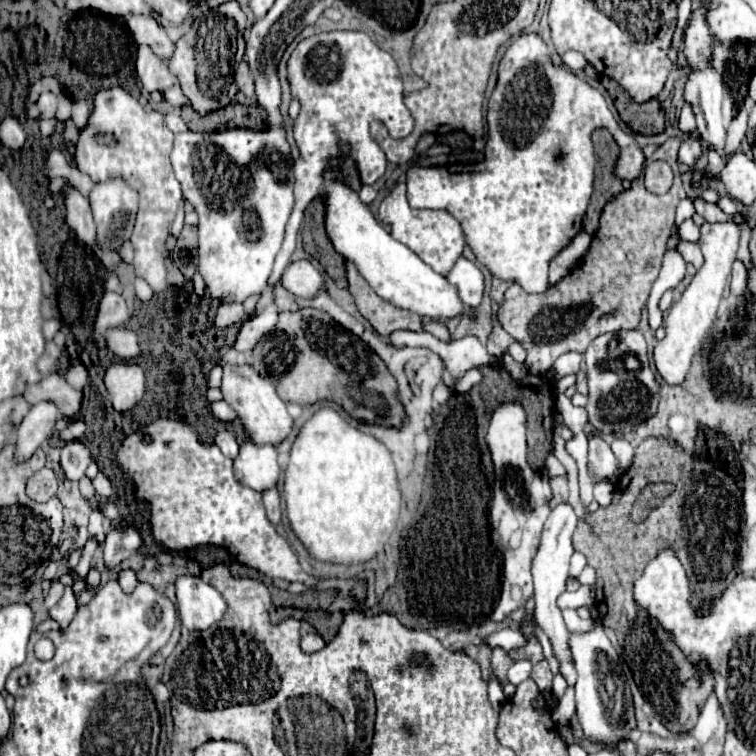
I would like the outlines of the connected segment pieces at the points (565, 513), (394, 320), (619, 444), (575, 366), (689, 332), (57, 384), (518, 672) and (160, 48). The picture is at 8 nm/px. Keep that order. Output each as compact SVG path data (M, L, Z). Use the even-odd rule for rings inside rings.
M559 503L553 507L549 519L545 521L545 531L541 535L541 545L539 551L533 559L533 583L535 583L535 617L539 627L545 631L545 635L551 639L553 653L559 661L559 669L565 675L569 685L575 685L575 667L571 661L571 651L569 651L569 631L563 623L561 609L555 605L557 597L567 589L567 577L569 577L569 559L573 555L573 533L577 529L579 517L573 509L571 503Z
M349 261L345 265L347 265L349 293L353 295L359 313L373 325L373 329L379 335L391 333L395 329L409 329L409 331L427 331L441 341L451 341L451 333L443 321L433 321L433 319L423 321L419 315L413 315L411 311L393 307L391 303L379 299L373 287L369 287L365 279L361 279L357 267Z
M617 437L617 439L613 439L611 449L613 449L617 461L621 463L621 467L627 469L631 465L631 461L633 461L633 455L635 455L635 449L631 447L631 443L625 441L625 439L621 439L621 437Z
M575 351L563 353L563 355L553 363L557 377L565 377L565 375L569 375L569 373L579 373L579 369L581 369L581 359L583 359L581 353L575 353Z
M743 217L743 221L725 221L725 223L703 223L701 225L701 239L699 247L703 251L705 263L689 283L689 287L683 291L683 295L673 303L673 307L667 313L665 319L665 339L661 339L653 351L653 361L667 385L677 385L685 381L685 375L691 367L693 355L699 351L705 335L709 333L715 317L717 307L727 283L727 277L731 273L731 263L735 261L741 229L743 225L749 225L749 221Z
M45 377L41 379L37 385L29 385L25 387L25 393L23 397L35 405L37 401L41 399L51 399L55 401L55 405L59 407L59 411L67 417L75 415L81 407L81 399L83 399L83 393L77 391L75 387L67 385L63 379L51 379L51 377Z
M517 661L507 673L507 681L513 685L519 685L521 681L525 681L529 677L529 673L531 673L531 663L529 661Z
M127 15L127 25L139 45L141 43L149 45L163 59L169 59L173 55L175 51L173 41L167 37L165 29L151 15Z

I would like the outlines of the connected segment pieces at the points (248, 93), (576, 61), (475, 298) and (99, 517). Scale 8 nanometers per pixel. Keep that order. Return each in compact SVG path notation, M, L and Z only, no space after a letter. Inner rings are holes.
M245 61L239 65L239 69L237 69L237 73L235 73L235 81L237 81L239 91L241 91L245 97L251 99L251 97L255 95L255 91L253 91L253 77L251 77L249 67L247 67Z
M569 51L563 55L563 63L569 67L569 69L583 69L587 65L587 59L585 55L581 55L579 51Z
M465 257L457 259L457 263L445 275L445 279L449 279L449 283L453 283L453 287L457 287L457 295L465 305L475 307L481 303L483 275L475 263L467 261Z
M101 507L93 509L89 518L89 533L95 535L99 541L105 540L105 533L103 533L103 513Z

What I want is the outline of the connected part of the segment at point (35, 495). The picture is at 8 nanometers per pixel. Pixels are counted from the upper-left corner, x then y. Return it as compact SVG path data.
M47 467L37 471L27 483L27 495L37 503L49 501L55 493L57 493L57 479L55 473Z

